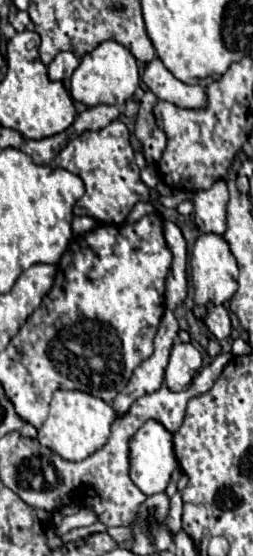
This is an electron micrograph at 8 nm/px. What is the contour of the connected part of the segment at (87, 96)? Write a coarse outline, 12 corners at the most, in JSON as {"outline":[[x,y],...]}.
{"outline":[[108,40],[80,60],[70,94],[120,108],[138,84],[136,58]]}

